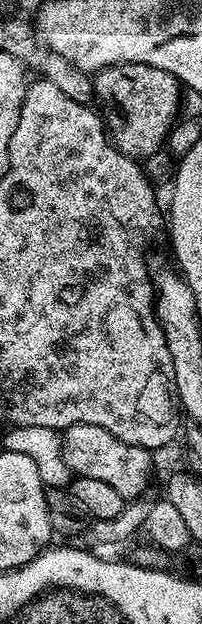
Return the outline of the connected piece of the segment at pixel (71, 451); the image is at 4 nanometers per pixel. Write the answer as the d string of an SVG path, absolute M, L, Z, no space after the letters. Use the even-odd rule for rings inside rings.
M75 424L61 434L61 458L76 477L91 476L91 480L103 480L126 500L137 500L144 495L141 493L153 470L154 455L135 444L127 444L111 436L111 432L95 424Z

